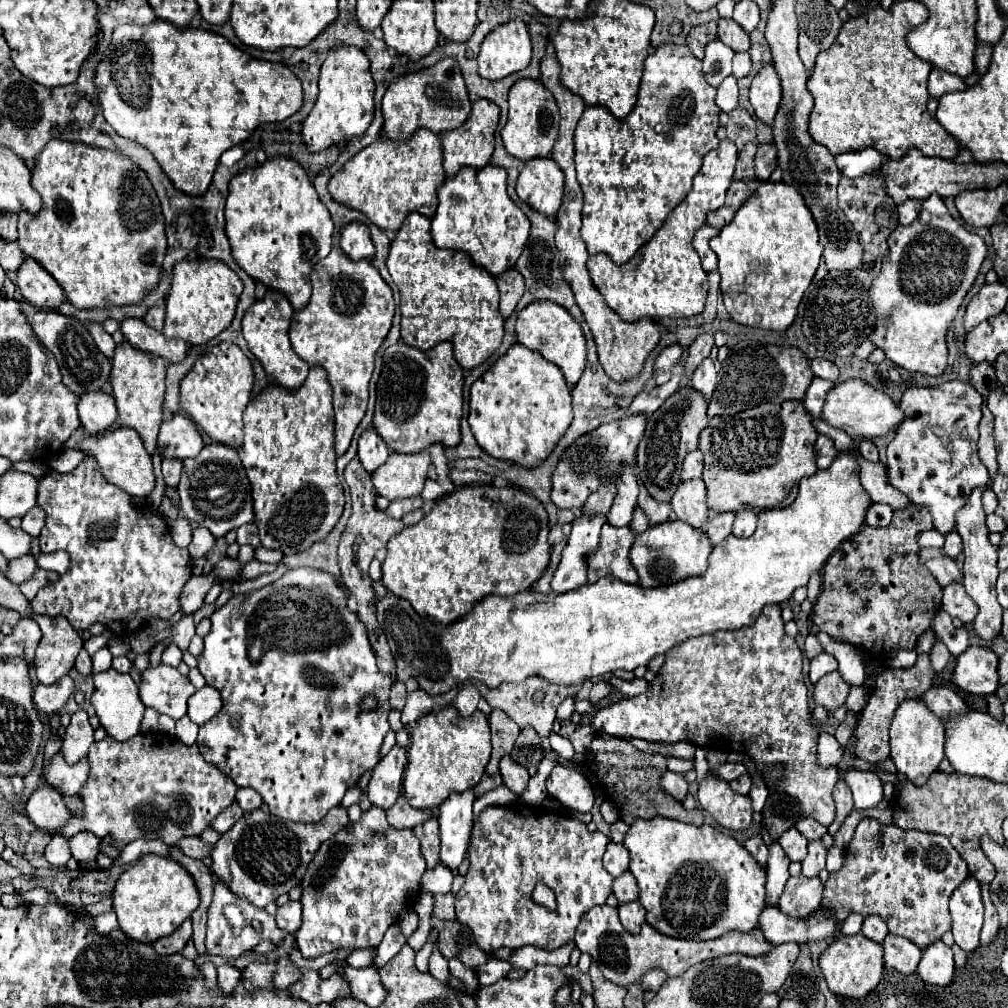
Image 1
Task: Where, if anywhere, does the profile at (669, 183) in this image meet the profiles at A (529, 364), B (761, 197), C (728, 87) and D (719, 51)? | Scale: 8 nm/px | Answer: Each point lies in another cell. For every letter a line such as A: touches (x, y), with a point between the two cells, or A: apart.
A: apart
B: apart
C: touches (715, 102)
D: touches (704, 76)

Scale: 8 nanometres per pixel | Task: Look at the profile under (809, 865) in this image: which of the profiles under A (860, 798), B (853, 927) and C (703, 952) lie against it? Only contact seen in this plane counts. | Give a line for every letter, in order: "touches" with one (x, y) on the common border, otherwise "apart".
A: apart
B: apart
C: apart

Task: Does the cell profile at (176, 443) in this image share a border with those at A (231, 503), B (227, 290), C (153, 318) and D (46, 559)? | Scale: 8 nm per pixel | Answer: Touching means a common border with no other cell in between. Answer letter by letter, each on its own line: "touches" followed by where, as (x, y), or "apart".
A: touches (196, 455)
B: apart
C: apart
D: apart

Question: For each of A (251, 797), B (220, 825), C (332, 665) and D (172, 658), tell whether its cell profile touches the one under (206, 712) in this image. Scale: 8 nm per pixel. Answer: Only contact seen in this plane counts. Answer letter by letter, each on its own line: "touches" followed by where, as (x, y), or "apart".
A: apart
B: apart
C: touches (221, 701)
D: apart

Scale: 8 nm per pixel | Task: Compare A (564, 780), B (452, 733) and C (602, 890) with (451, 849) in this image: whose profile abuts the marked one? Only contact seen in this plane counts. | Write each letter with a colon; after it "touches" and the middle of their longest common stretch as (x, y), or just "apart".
A: apart
B: touches (449, 794)
C: touches (470, 837)

